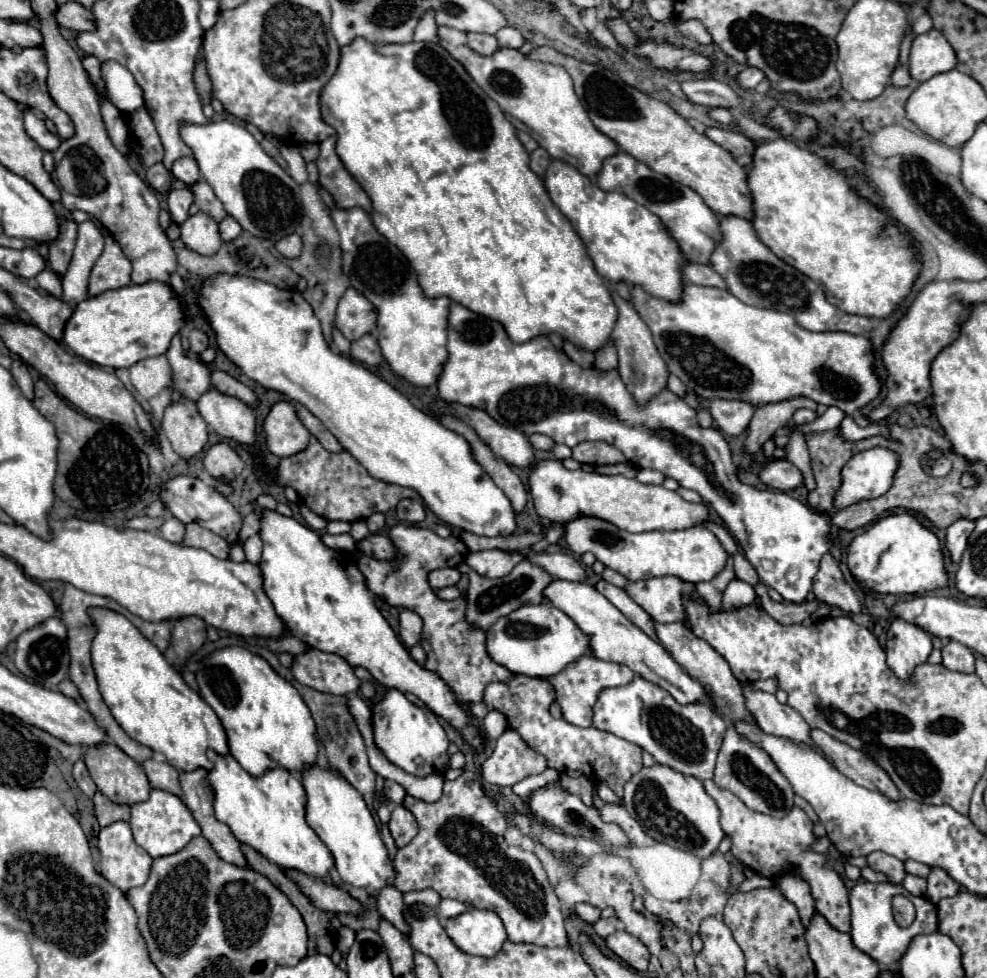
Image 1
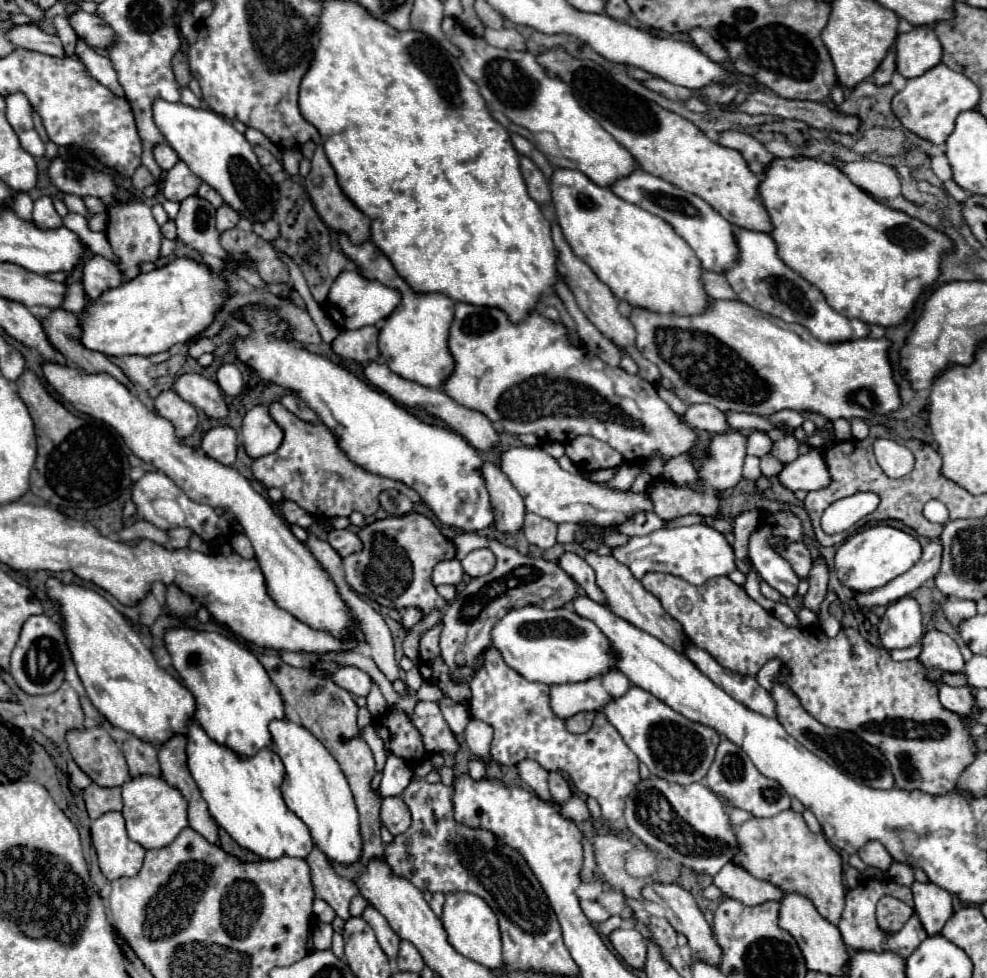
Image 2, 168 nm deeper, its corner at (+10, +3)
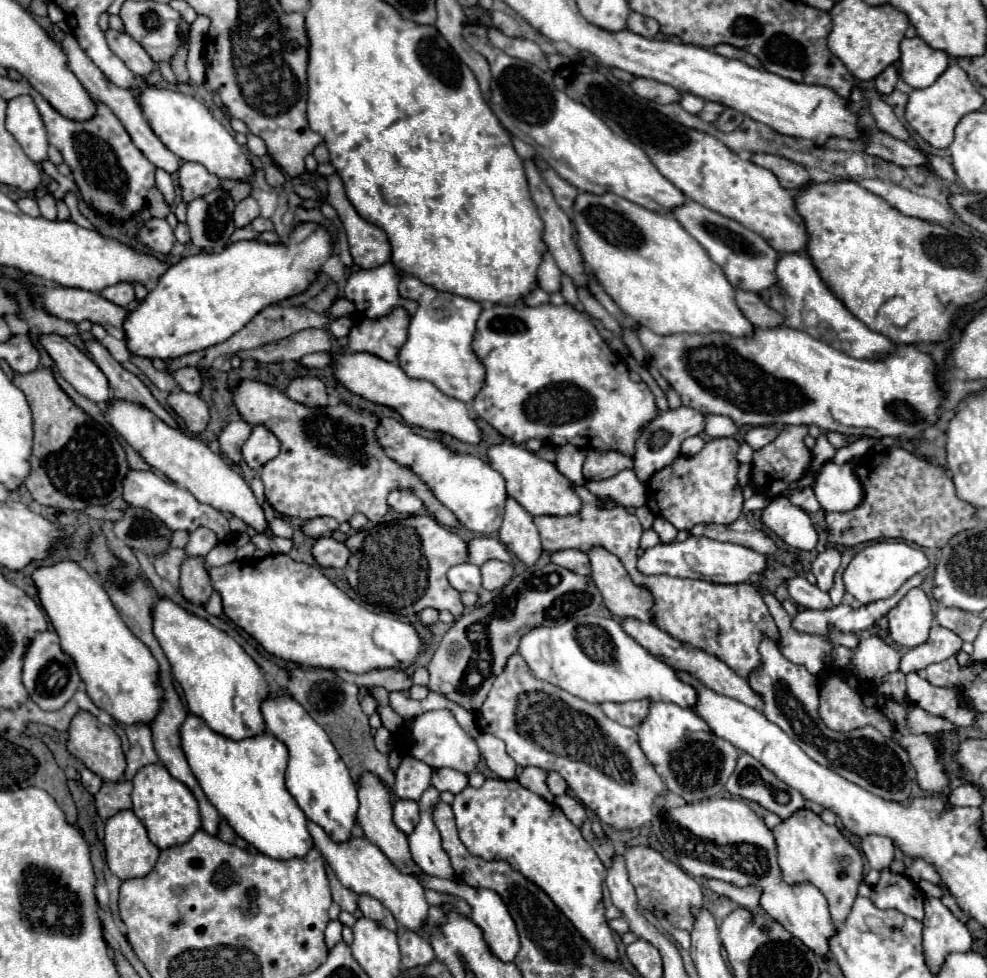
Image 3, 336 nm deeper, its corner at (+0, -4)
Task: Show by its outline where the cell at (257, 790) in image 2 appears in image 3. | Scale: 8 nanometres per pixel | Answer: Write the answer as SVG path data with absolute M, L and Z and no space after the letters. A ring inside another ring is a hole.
M188 714L182 724L180 738L196 780L240 838L276 860L304 858L314 848L308 820L284 784L288 748L278 738L266 732L256 738L234 742L212 732L206 722L194 714Z

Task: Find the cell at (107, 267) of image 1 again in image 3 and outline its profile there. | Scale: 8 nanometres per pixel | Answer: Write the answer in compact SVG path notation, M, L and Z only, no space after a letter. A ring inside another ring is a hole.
M118 282L112 286L106 286L104 290L100 290L100 296L114 302L120 308L128 308L130 304L134 304L134 288L128 282Z

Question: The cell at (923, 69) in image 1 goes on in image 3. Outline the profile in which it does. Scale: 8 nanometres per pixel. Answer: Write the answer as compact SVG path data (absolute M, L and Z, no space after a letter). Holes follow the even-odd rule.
M904 38L900 44L900 76L912 88L926 88L948 68L950 56L930 48L922 38Z

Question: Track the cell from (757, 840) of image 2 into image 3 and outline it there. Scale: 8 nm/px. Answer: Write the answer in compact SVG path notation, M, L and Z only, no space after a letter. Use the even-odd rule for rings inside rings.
M806 808L774 826L772 834L778 846L778 866L782 880L790 886L802 882L814 884L826 896L834 924L844 924L858 896L858 884L862 882L864 868L860 852L840 834L836 826L824 824L818 814Z

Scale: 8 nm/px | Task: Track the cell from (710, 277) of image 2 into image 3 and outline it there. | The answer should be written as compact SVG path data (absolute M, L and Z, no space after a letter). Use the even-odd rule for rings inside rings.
M736 290L736 304L742 310L742 314L760 328L772 328L772 326L780 326L782 318L780 314L776 314L772 308L768 308L758 294L754 292L744 292L744 290Z

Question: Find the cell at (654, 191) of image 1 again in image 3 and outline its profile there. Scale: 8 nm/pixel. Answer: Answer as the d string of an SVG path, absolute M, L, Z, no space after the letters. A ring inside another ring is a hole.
M688 200L680 206L676 206L670 214L674 220L678 220L684 226L684 230L690 236L694 236L698 240L698 244L708 252L710 260L716 262L724 270L728 282L734 288L748 290L748 292L760 292L760 290L766 290L768 286L776 284L776 276L772 274L772 270L774 270L776 258L778 258L778 252L772 250L768 246L768 242L764 242L764 238L760 238L756 232L744 228L736 220L730 220L726 216L720 216L714 210L704 208L702 204L694 202L694 200Z

